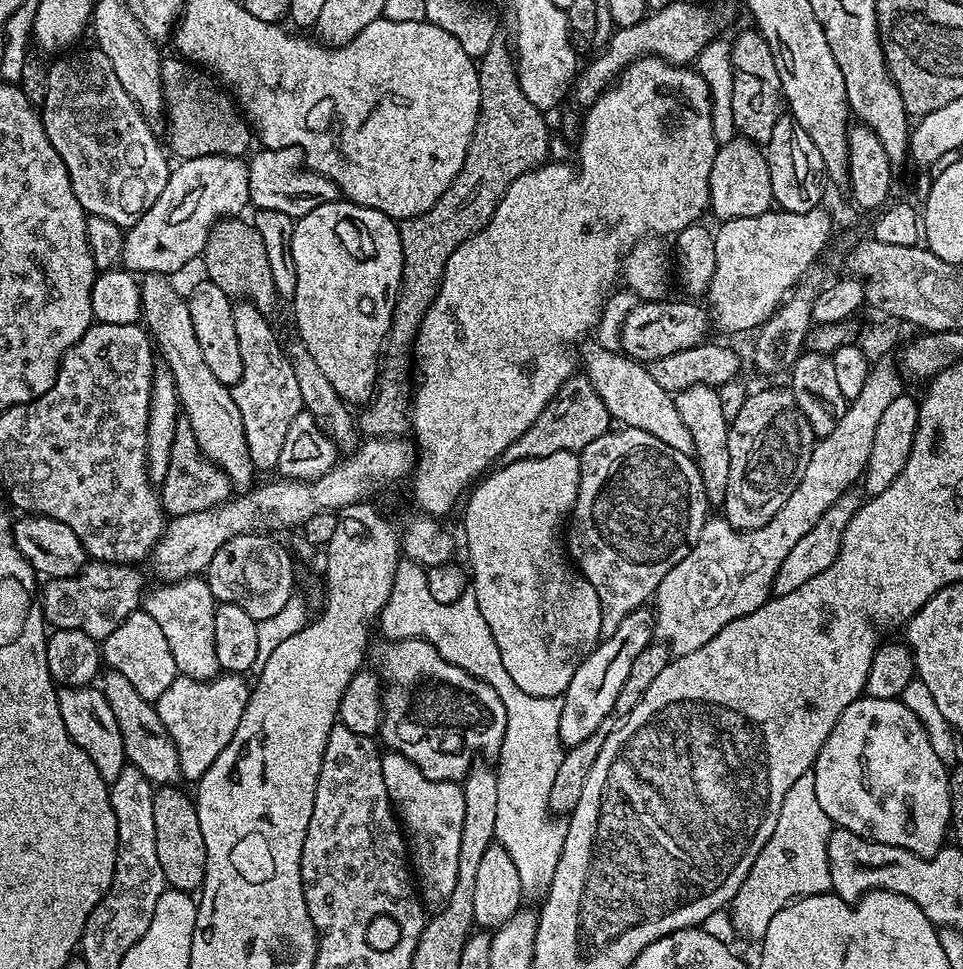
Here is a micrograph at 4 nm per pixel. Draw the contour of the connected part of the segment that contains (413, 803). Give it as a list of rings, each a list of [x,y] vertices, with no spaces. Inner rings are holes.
[[[385,751],[380,761],[386,794],[392,800],[406,837],[418,895],[429,909],[439,909],[454,894],[454,882],[458,882],[458,849],[462,843],[462,817],[466,815],[464,789],[455,780],[426,778],[400,752]]]

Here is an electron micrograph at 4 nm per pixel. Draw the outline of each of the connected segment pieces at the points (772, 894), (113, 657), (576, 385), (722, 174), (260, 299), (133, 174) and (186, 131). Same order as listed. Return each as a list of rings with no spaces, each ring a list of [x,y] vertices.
[[[807,772],[786,790],[786,798],[782,798],[782,810],[778,814],[778,826],[774,826],[774,834],[770,834],[770,842],[762,846],[750,874],[742,882],[738,894],[732,900],[730,913],[732,912],[732,924],[744,936],[749,936],[755,942],[763,941],[766,934],[766,926],[770,926],[770,918],[778,914],[794,900],[800,900],[803,896],[813,896],[823,892],[832,891],[830,882],[830,862],[828,861],[828,839],[834,825],[826,810],[818,802],[818,794],[814,794],[814,774]]]
[[[137,610],[124,619],[122,626],[114,630],[102,642],[102,660],[111,671],[122,674],[142,694],[142,698],[155,701],[162,698],[162,693],[170,687],[178,675],[174,654],[170,654],[170,642],[166,642],[166,634],[162,634],[158,622],[150,618],[143,610]]]
[[[574,374],[558,390],[558,394],[538,414],[534,426],[522,434],[522,438],[514,441],[506,451],[503,459],[525,460],[526,458],[546,458],[546,454],[574,452],[579,454],[594,438],[602,438],[610,430],[613,423],[612,415],[606,408],[606,402],[598,396],[587,376]]]
[[[743,138],[719,145],[708,175],[708,202],[711,215],[716,215],[720,222],[734,218],[754,218],[769,211],[774,201],[765,149]]]
[[[228,217],[220,220],[208,235],[208,242],[202,255],[206,262],[208,280],[214,282],[218,290],[222,290],[228,296],[253,304],[258,311],[265,314],[271,313],[271,308],[278,304],[274,274],[270,274],[270,258],[266,258],[266,242],[262,242],[262,234],[256,229],[255,223],[246,222],[241,217]]]
[[[98,50],[91,51],[80,52],[77,56],[64,54],[47,65],[46,102],[42,105],[44,129],[54,150],[58,150],[58,158],[66,162],[70,186],[74,186],[74,194],[85,213],[110,218],[110,222],[127,230],[154,206],[154,202],[158,202],[158,194],[162,194],[168,181],[170,163],[156,141],[159,140],[157,133],[152,131],[130,94],[122,90],[122,82],[118,82],[110,58]]]
[[[165,57],[160,64],[166,111],[166,136],[170,138],[170,146],[177,155],[176,158],[189,160],[190,158],[215,155],[245,157],[250,144],[254,142],[254,134],[251,125],[241,114],[231,95],[207,71],[181,57],[173,57]]]

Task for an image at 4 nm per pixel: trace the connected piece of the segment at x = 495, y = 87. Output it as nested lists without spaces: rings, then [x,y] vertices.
[[[498,38],[490,42],[490,50],[479,57],[478,67],[478,90],[480,91],[480,113],[478,122],[474,126],[474,134],[470,138],[470,150],[466,150],[466,162],[462,162],[462,170],[450,182],[446,194],[426,210],[426,214],[416,216],[413,220],[405,220],[399,225],[400,237],[402,238],[402,282],[400,283],[400,293],[394,306],[392,315],[392,328],[388,331],[386,341],[386,351],[382,356],[380,365],[380,375],[376,381],[376,391],[372,394],[372,399],[363,405],[358,412],[358,428],[365,437],[383,438],[386,436],[404,436],[410,428],[410,413],[412,410],[413,385],[410,377],[414,372],[414,360],[409,353],[413,351],[416,335],[422,326],[422,318],[426,318],[426,310],[434,302],[434,298],[440,289],[442,276],[444,274],[444,264],[470,238],[474,233],[481,232],[490,222],[498,202],[506,194],[510,182],[514,182],[522,174],[526,174],[532,168],[538,168],[549,159],[548,156],[548,124],[545,113],[526,98],[522,92],[522,86],[518,82],[516,73],[516,58],[513,49],[504,41]]]

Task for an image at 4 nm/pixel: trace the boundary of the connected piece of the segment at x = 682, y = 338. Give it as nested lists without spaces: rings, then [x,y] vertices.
[[[688,298],[672,299],[646,300],[637,303],[636,308],[630,312],[620,331],[620,346],[625,356],[630,356],[633,360],[647,362],[658,358],[666,358],[666,354],[678,354],[678,350],[690,350],[694,346],[705,343],[707,336],[704,335],[707,334],[708,328],[710,329],[709,309],[704,306],[699,308],[696,305],[699,303]]]

